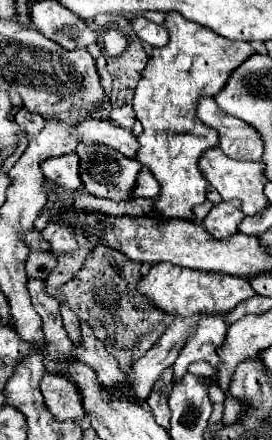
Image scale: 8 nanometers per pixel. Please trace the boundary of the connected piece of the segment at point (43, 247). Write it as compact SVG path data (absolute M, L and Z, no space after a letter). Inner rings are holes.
M30 230L30 232L26 232L26 242L28 242L28 246L32 248L32 250L40 250L40 252L50 252L50 246L46 244L46 242L42 242L42 236L40 236L40 232L36 232L36 230Z

